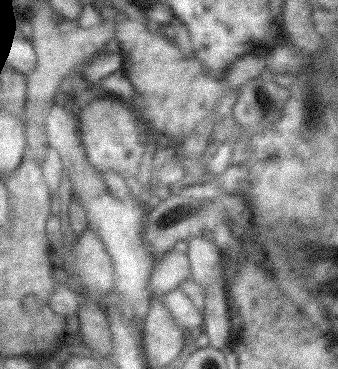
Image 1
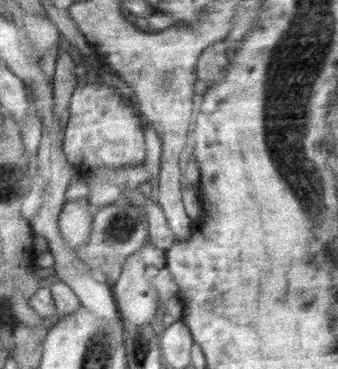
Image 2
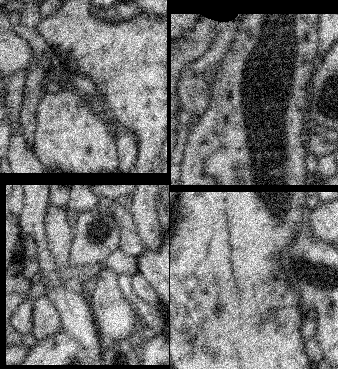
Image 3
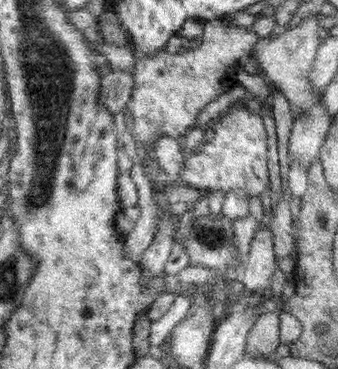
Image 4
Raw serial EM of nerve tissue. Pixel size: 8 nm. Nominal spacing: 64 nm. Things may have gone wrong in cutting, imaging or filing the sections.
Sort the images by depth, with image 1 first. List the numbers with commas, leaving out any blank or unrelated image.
1, 4, 3, 2

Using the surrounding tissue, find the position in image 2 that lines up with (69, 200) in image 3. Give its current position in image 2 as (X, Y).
(89, 193)

